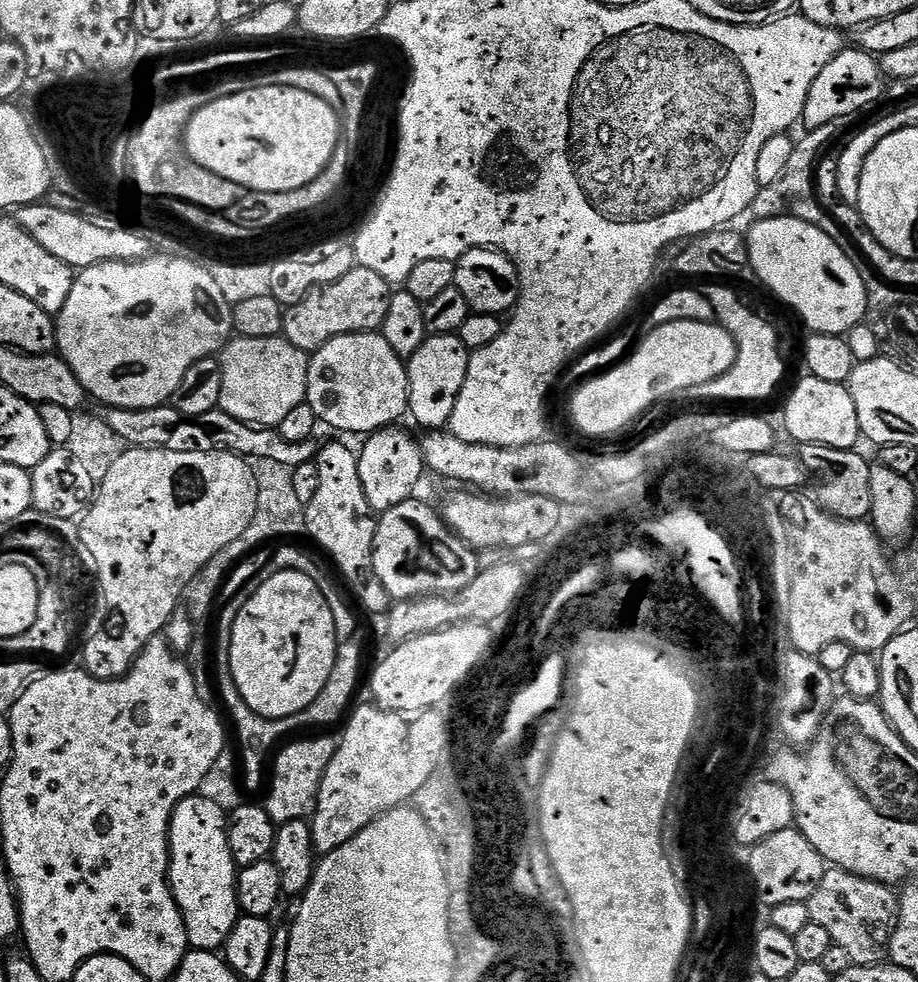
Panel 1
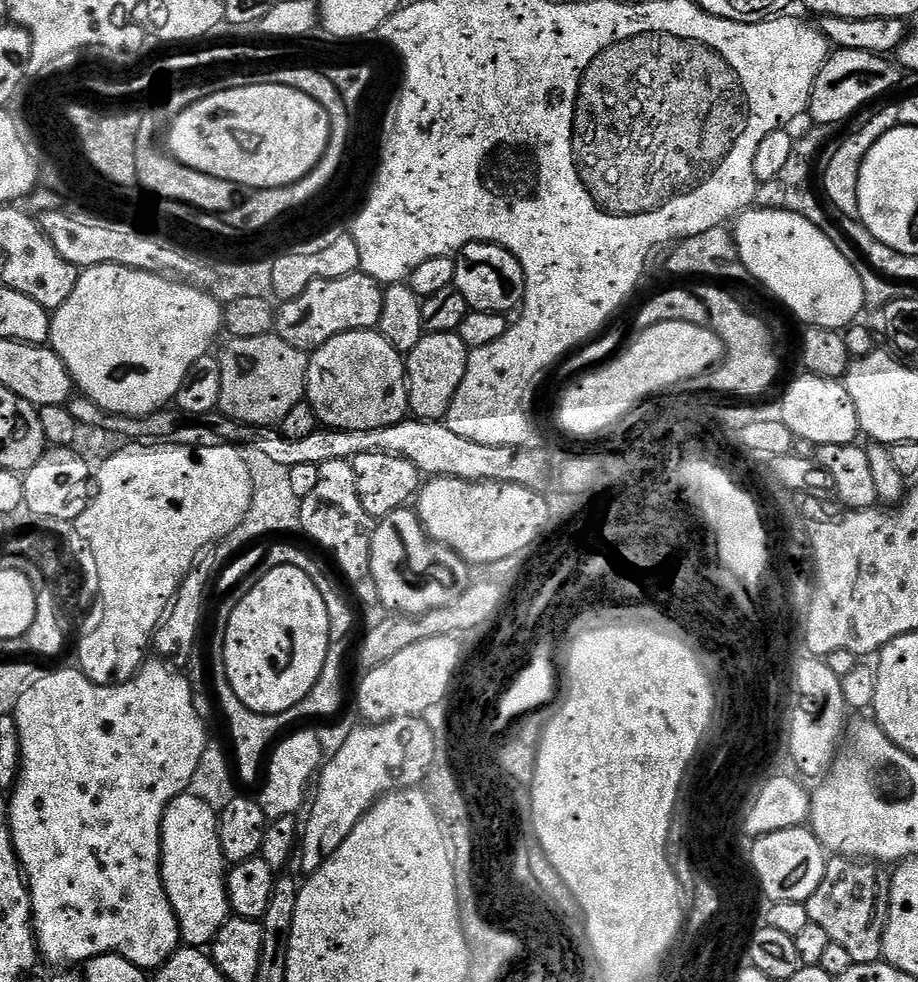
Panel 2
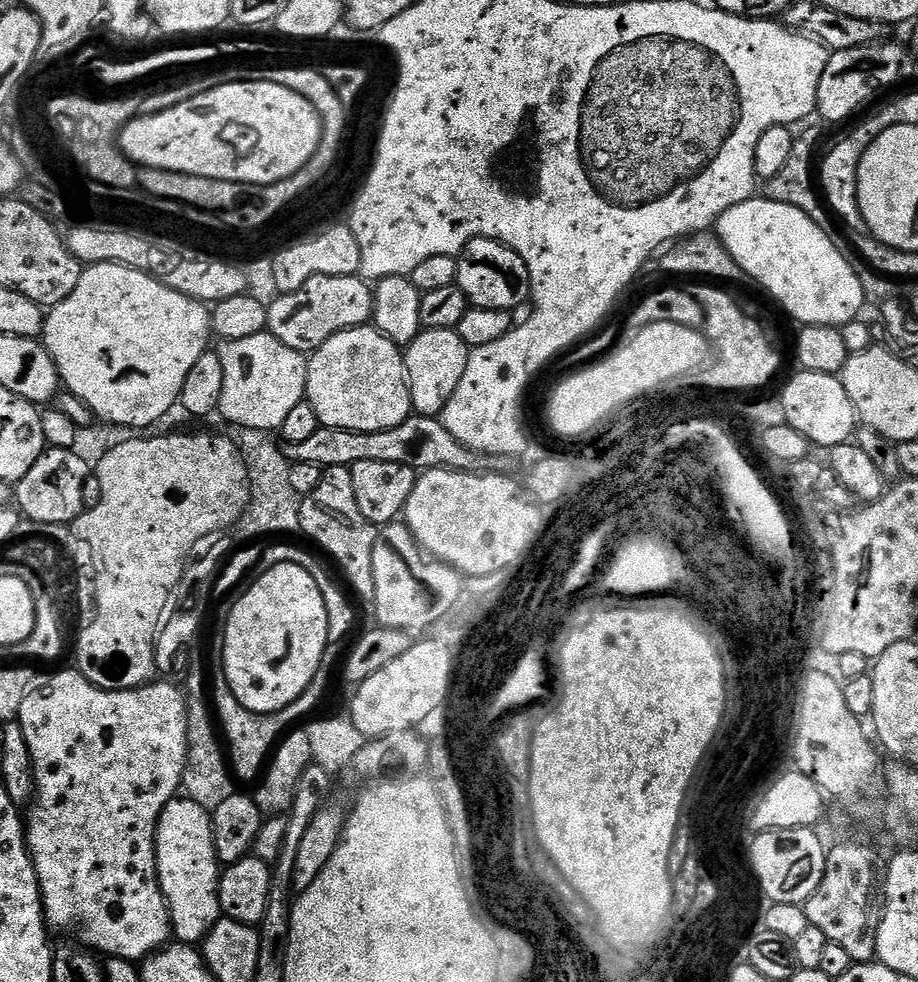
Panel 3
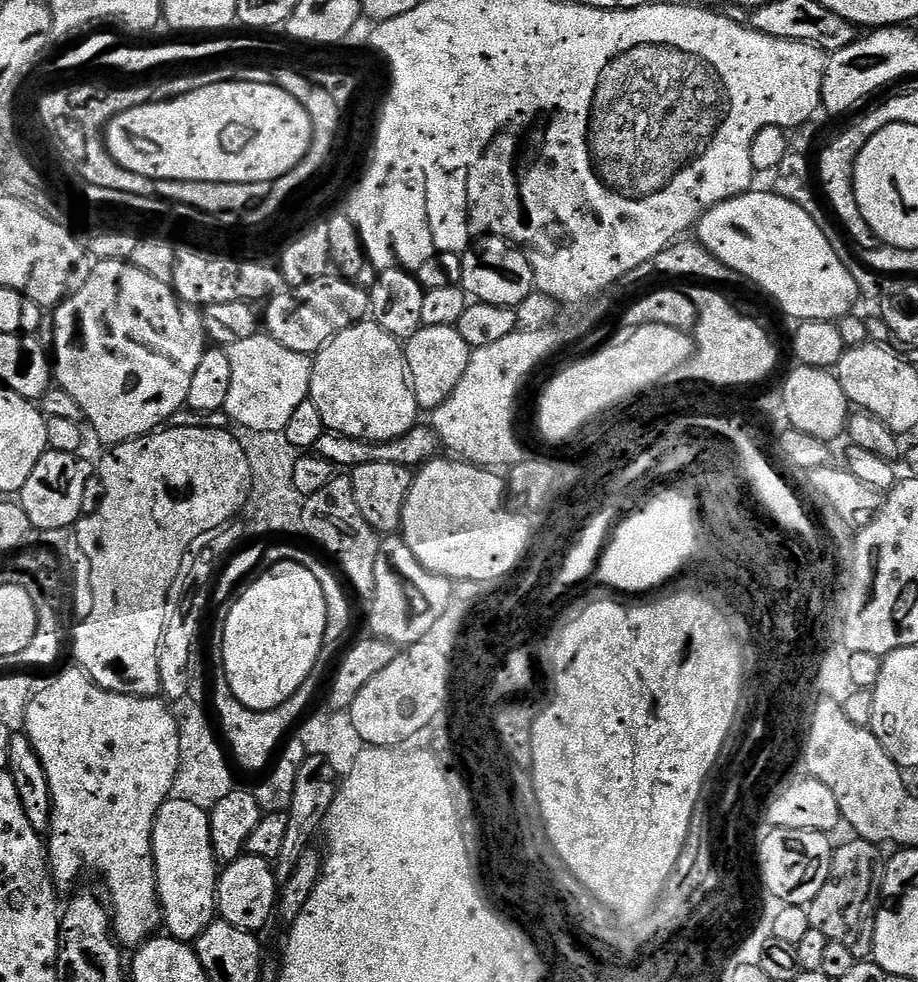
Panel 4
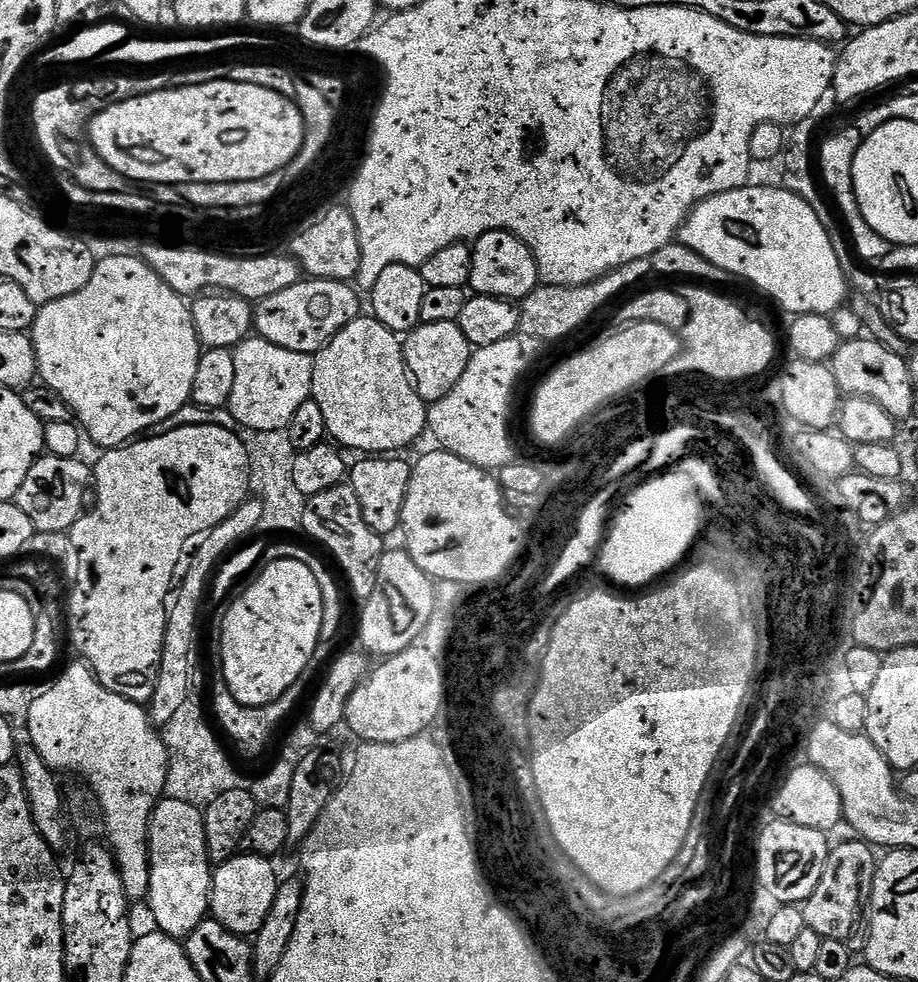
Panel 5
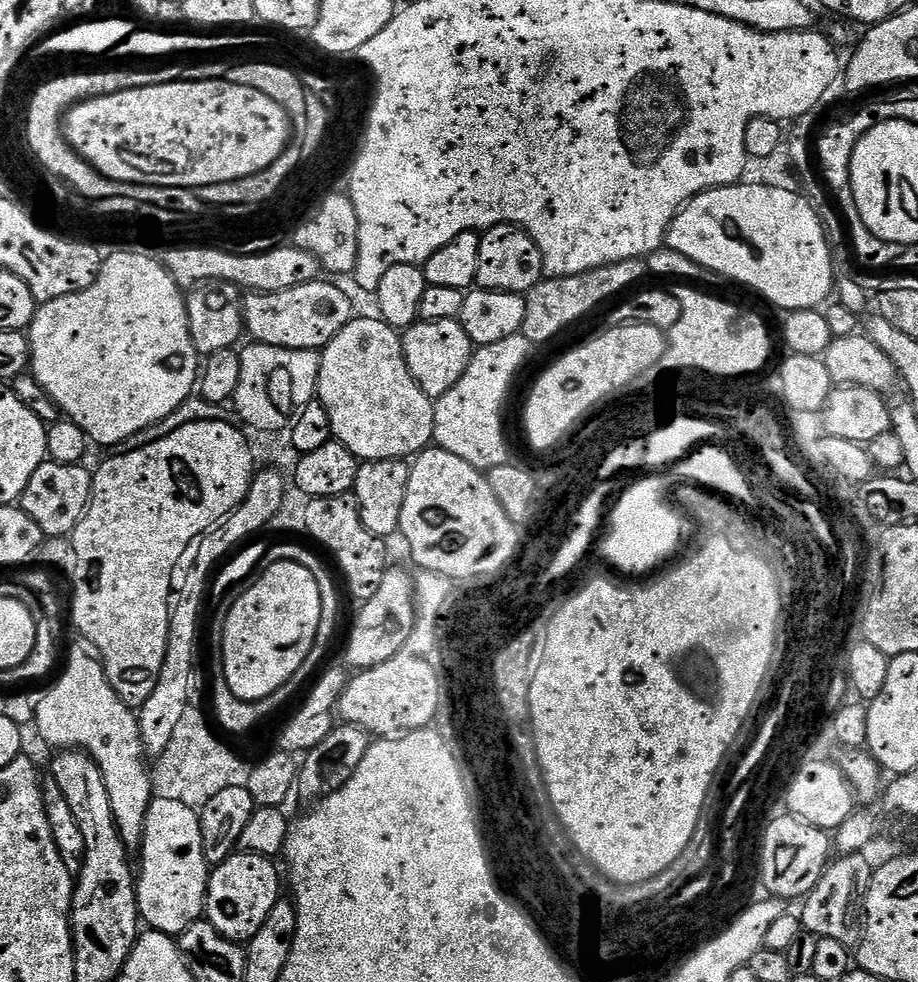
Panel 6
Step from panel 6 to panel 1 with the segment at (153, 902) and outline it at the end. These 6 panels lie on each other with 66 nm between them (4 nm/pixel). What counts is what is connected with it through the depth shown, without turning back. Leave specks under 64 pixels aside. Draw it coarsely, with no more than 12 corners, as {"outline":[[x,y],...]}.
{"outline":[[226,812],[172,815],[168,882],[189,949],[223,949],[242,915]]}

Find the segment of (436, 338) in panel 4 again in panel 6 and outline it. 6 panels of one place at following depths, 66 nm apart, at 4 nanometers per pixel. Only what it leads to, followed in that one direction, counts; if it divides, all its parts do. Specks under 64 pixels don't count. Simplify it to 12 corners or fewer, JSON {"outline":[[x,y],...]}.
{"outline":[[459,319],[403,329],[406,366],[433,398],[466,374]]}

